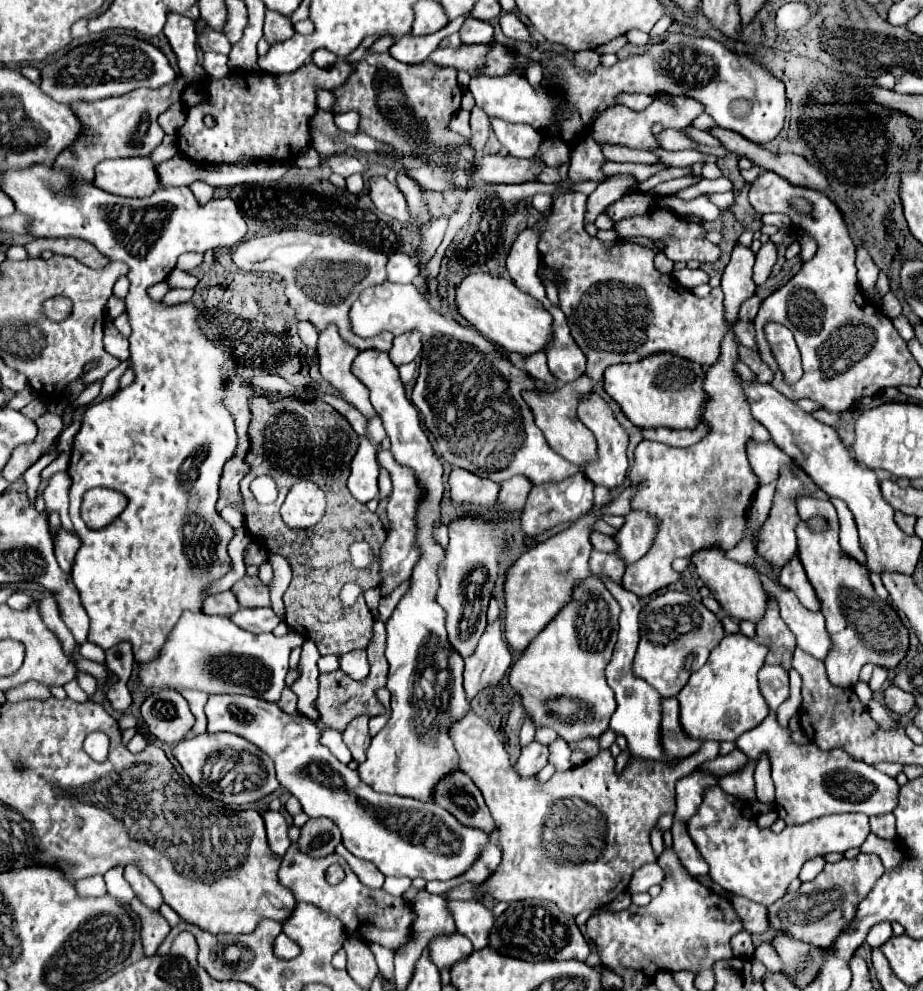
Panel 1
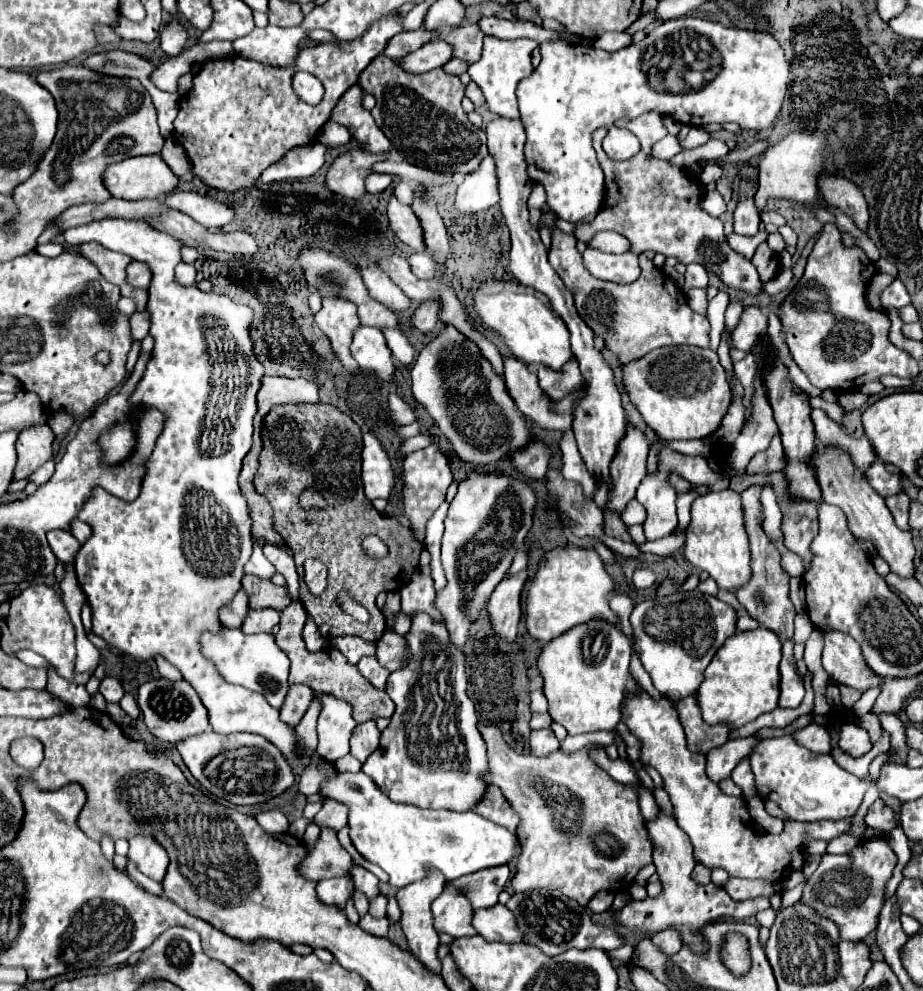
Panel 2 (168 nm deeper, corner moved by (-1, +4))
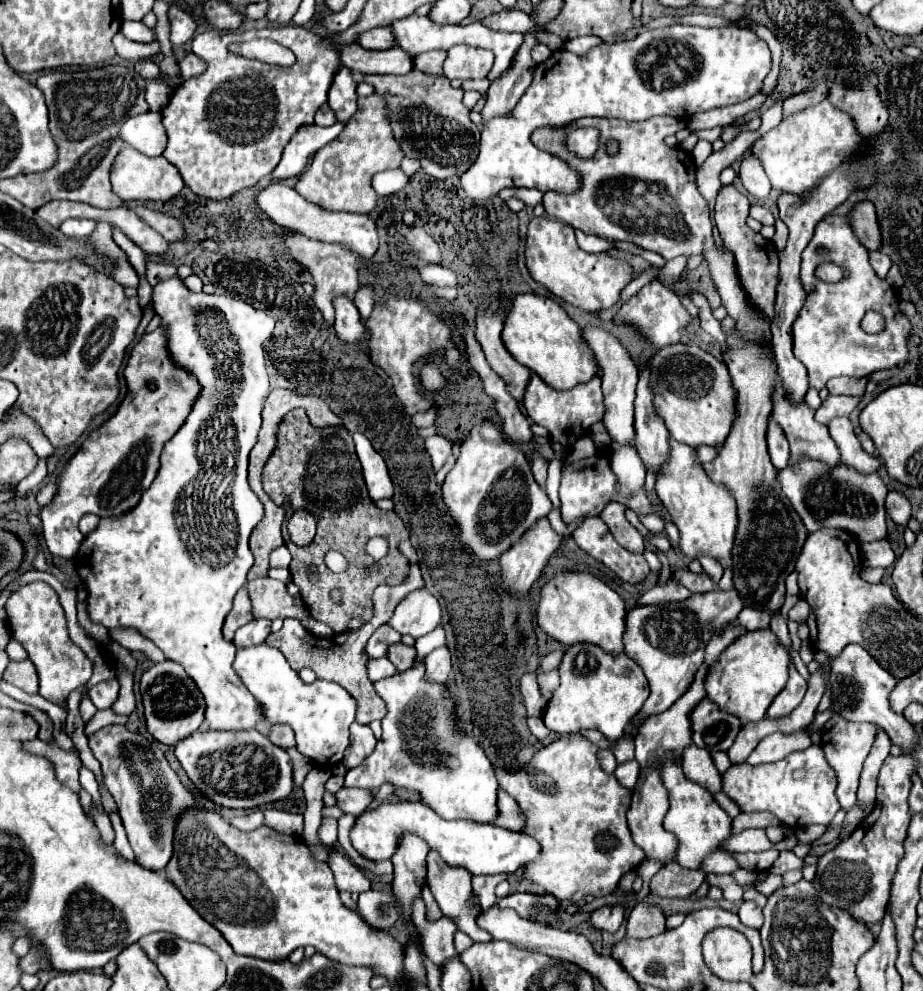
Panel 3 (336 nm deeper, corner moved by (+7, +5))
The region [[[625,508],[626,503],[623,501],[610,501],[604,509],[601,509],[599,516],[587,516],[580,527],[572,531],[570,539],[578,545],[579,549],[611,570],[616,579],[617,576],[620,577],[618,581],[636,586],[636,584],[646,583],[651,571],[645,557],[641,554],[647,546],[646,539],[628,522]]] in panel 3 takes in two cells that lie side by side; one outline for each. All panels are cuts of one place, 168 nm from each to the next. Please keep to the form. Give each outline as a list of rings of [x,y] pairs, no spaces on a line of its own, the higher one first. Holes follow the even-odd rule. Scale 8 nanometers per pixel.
[[[612,500],[604,506],[604,509],[601,509],[599,517],[622,547],[635,553],[642,553],[647,546],[646,539],[635,526],[628,522],[625,508],[626,503],[623,501]]]
[[[587,516],[580,527],[572,531],[570,539],[611,570],[616,579],[620,577],[620,582],[636,586],[646,583],[651,575],[645,557],[622,547],[599,516]]]

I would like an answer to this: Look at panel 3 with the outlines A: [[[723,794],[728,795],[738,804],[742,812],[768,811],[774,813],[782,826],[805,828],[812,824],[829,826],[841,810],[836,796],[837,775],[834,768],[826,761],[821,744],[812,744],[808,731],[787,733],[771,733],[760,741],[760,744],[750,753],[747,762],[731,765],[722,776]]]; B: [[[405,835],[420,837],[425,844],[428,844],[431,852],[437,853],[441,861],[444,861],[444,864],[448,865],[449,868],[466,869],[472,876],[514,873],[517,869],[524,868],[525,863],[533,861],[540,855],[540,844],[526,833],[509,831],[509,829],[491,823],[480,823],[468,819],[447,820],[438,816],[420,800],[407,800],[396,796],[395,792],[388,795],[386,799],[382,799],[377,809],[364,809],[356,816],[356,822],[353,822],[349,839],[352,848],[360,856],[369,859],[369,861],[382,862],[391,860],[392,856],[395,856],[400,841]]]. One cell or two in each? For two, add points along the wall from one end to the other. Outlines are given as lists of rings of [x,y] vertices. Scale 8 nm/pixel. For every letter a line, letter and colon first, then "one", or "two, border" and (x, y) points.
A: two, border (812, 744), (801, 750), (790, 752), (778, 760), (757, 764), (747, 763)
B: one

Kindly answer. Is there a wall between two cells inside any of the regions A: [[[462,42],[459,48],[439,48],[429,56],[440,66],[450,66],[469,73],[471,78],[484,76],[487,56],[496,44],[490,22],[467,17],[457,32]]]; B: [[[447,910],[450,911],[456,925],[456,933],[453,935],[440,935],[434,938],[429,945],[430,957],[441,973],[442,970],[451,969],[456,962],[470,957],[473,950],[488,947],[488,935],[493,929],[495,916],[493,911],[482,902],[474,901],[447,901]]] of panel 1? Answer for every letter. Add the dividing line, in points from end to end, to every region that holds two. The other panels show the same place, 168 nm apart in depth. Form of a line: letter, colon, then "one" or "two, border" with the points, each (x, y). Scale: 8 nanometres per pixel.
A: two, border (493, 41), (487, 41), (483, 44), (462, 45)
B: two, border (456, 931), (461, 933), (474, 949)

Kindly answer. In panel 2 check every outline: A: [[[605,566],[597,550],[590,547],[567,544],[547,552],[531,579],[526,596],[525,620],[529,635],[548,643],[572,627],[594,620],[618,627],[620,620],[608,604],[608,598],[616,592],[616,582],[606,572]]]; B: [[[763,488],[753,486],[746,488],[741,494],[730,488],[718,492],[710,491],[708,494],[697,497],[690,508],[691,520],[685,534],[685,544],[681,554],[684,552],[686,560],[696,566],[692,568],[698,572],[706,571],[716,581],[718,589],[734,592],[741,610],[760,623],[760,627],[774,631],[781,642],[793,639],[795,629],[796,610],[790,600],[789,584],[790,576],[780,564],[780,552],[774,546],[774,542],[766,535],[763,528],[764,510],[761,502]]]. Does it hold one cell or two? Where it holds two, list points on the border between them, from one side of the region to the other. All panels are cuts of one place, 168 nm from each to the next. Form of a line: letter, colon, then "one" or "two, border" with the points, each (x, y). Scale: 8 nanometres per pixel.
A: one
B: two, border (740, 494), (743, 526), (748, 536), (750, 576), (746, 583), (735, 593)

